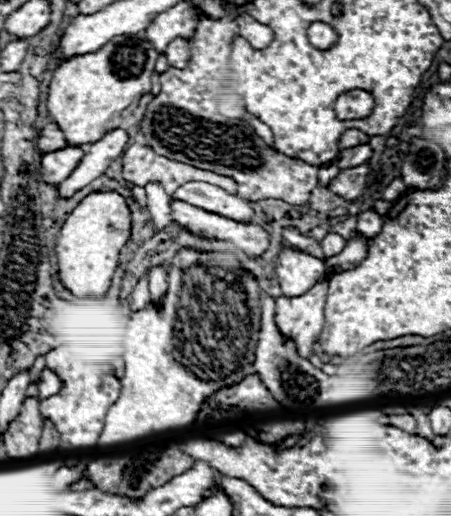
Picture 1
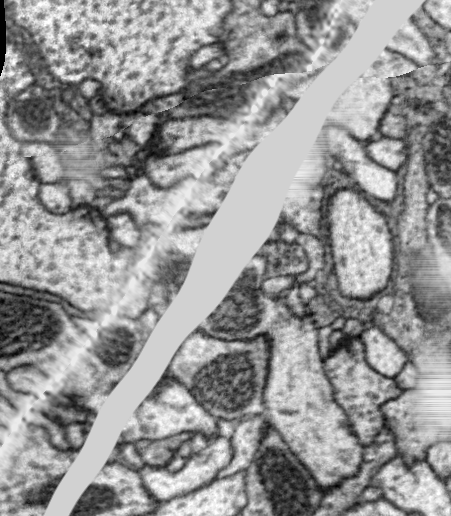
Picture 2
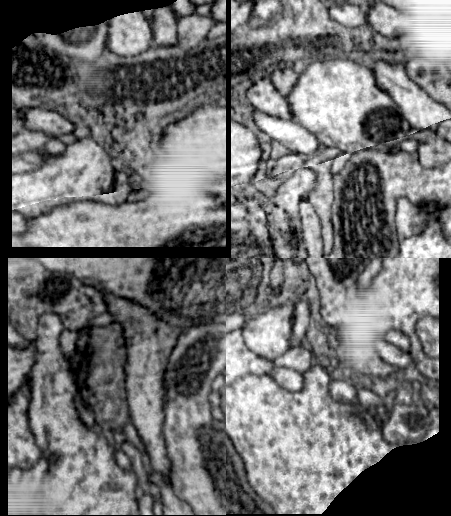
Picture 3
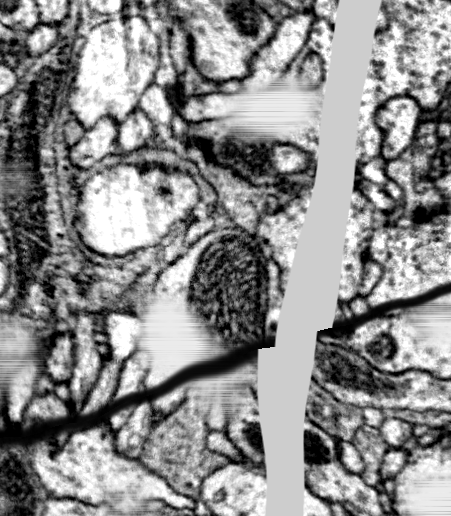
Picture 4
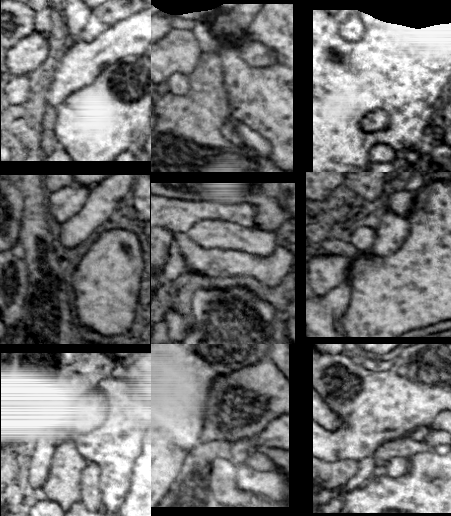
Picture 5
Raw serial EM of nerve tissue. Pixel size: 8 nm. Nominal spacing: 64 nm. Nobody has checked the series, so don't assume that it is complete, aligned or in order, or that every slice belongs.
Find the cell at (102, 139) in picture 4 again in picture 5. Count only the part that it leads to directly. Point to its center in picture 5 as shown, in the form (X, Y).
(65, 202)

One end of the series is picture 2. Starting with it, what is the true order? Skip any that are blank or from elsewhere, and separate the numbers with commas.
2, 5, 1, 3, 4

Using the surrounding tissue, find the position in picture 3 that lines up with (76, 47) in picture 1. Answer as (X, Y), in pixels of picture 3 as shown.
(369, 69)

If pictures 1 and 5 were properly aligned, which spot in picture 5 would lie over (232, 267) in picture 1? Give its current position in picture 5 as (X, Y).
(249, 288)

